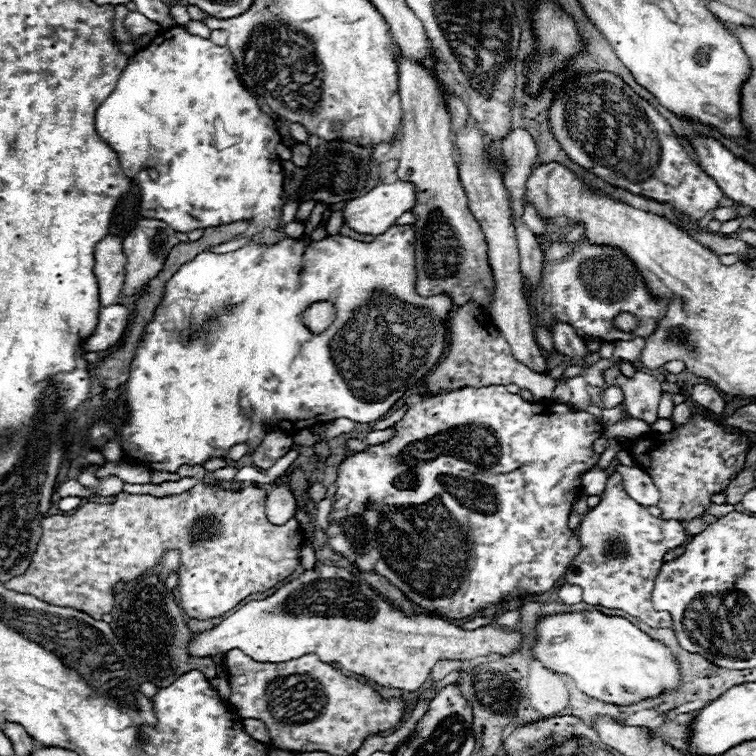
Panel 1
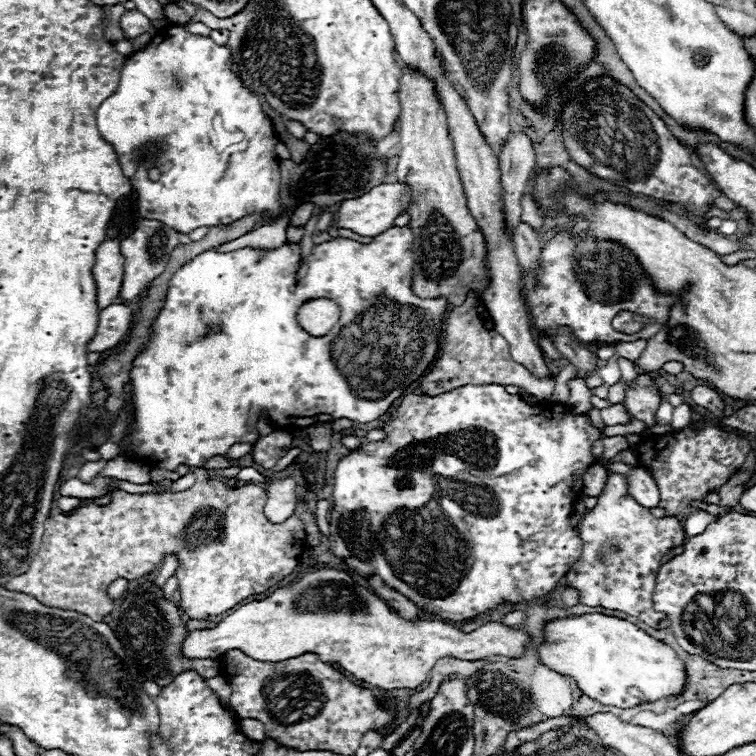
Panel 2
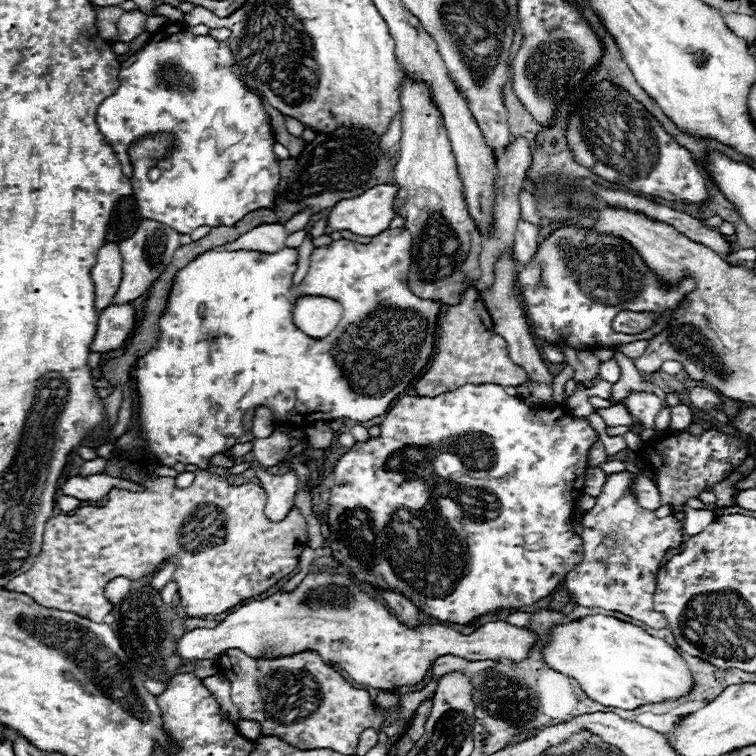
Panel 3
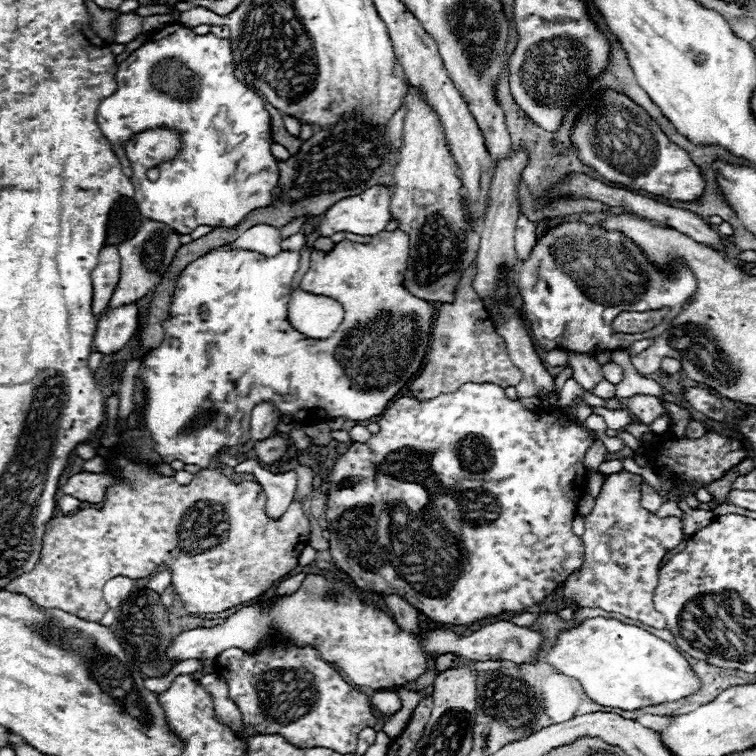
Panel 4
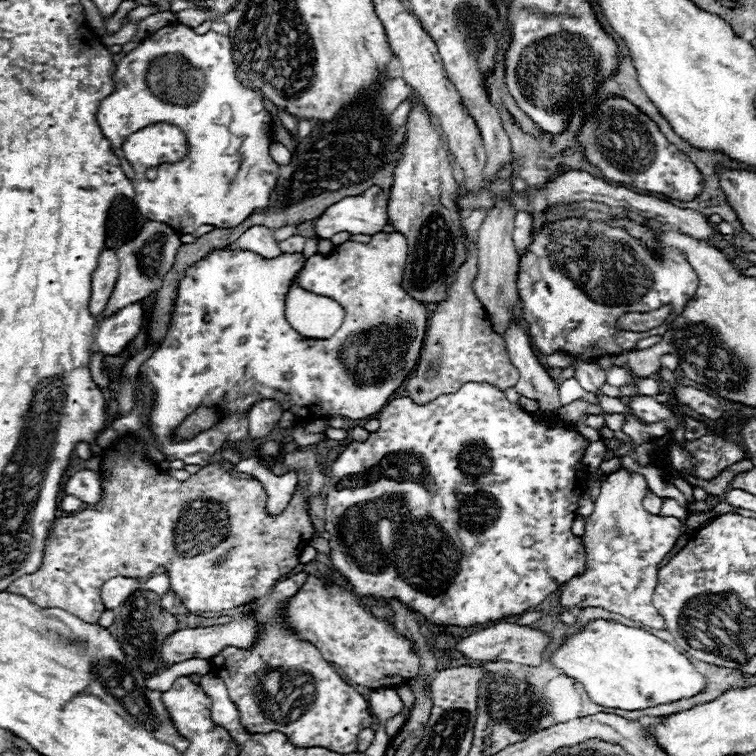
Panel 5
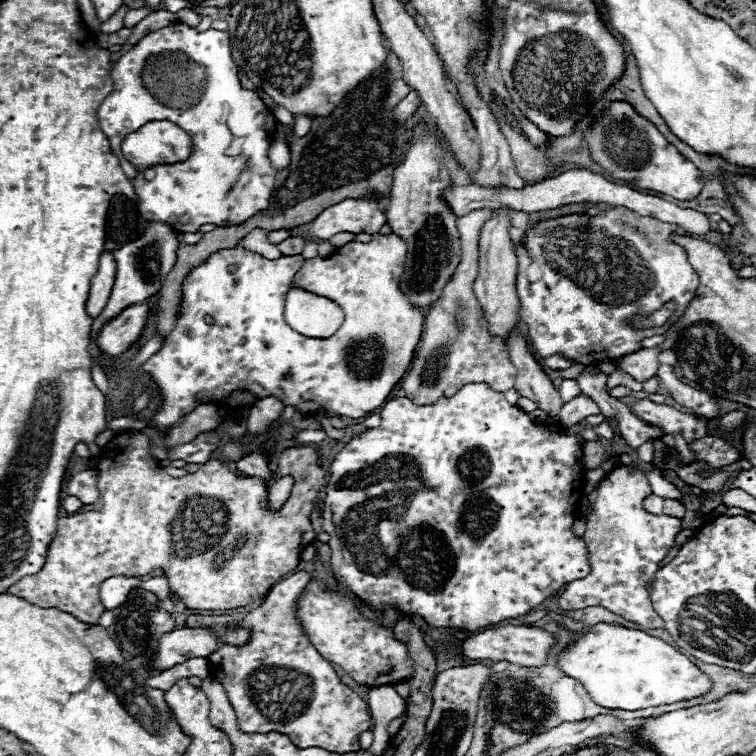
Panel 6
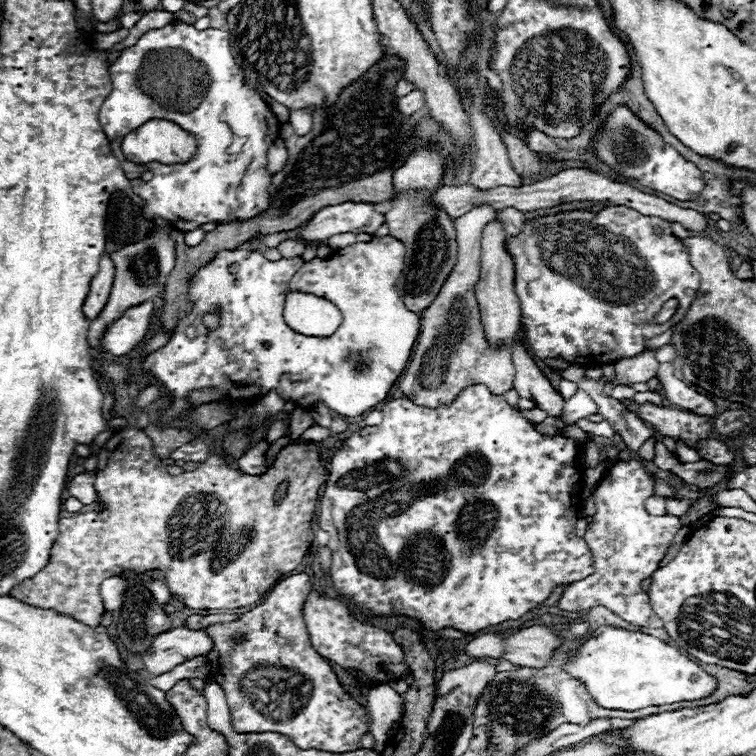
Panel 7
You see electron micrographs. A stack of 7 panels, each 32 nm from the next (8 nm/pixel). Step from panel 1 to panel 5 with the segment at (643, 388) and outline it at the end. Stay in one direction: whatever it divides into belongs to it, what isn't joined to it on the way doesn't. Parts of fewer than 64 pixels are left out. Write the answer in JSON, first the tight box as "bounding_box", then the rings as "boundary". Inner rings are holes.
{"bounding_box":[628,396,680,432],"boundary":[[[634,396],[628,402],[630,412],[640,418],[644,424],[652,424],[656,420],[664,420],[666,428],[672,432],[678,428],[680,420],[674,416],[674,412],[670,408],[666,408],[664,404],[656,402],[652,396]]]}

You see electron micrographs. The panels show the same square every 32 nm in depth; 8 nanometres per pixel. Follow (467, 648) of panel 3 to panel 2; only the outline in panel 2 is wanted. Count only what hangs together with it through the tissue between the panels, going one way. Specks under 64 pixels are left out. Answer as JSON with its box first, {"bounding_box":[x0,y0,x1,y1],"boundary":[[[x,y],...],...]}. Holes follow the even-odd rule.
{"bounding_box":[182,568,528,690],"boundary":[[[316,568],[298,582],[278,588],[272,596],[240,606],[216,628],[190,632],[182,652],[192,658],[216,658],[238,648],[262,662],[280,662],[316,652],[322,662],[336,662],[370,686],[414,690],[428,680],[432,666],[440,658],[518,658],[528,640],[526,632],[500,622],[488,622],[474,632],[462,632],[444,620],[404,620],[368,590],[362,578],[336,568]]]}

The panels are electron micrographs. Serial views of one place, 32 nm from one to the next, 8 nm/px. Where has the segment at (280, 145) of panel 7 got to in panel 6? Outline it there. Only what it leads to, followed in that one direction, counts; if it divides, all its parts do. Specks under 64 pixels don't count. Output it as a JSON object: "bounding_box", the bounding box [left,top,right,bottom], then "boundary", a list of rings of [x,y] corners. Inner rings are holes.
{"bounding_box":[268,140,290,170],"boundary":[[[274,140],[274,142],[270,144],[268,156],[270,156],[272,164],[276,164],[278,170],[280,170],[280,168],[286,168],[286,166],[290,164],[290,150],[288,150],[288,146],[286,146],[284,142],[280,142],[280,140]]]}

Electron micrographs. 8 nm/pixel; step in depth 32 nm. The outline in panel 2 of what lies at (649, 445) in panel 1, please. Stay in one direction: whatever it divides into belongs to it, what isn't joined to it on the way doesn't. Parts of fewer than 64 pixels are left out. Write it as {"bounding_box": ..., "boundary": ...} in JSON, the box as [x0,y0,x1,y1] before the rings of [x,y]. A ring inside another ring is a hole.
{"bounding_box":[634,420,750,518],"boundary":[[[702,420],[670,434],[652,434],[642,438],[634,448],[638,462],[650,472],[660,490],[658,506],[664,508],[666,516],[670,518],[688,518],[692,512],[700,512],[698,508],[692,508],[692,502],[704,502],[706,494],[716,492],[722,484],[726,484],[728,478],[742,468],[748,452],[750,442],[746,438],[728,434],[722,428]]]}

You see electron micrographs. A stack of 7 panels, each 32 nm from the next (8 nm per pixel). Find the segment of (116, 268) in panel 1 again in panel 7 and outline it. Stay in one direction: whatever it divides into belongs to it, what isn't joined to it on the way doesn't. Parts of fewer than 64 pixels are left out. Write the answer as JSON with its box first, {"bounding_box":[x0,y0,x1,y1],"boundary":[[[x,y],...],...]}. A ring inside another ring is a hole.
{"bounding_box":[84,254,114,320],"boundary":[[[104,254],[100,258],[100,270],[92,278],[90,292],[88,292],[86,302],[84,302],[86,318],[94,320],[102,312],[102,308],[108,302],[108,296],[110,296],[110,290],[112,290],[112,282],[114,282],[114,262],[112,262],[110,254]]]}

